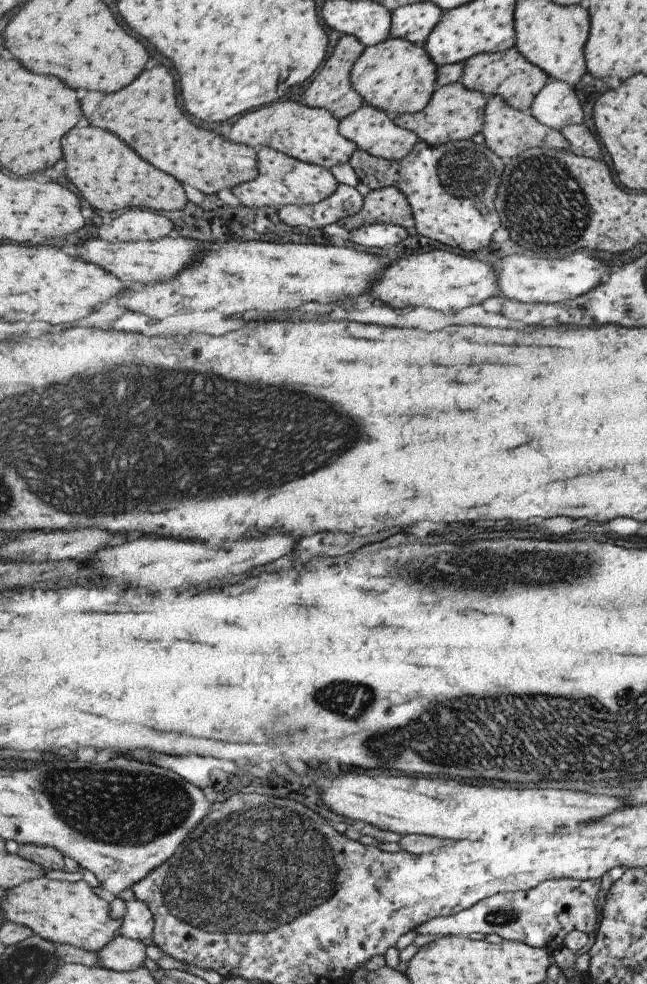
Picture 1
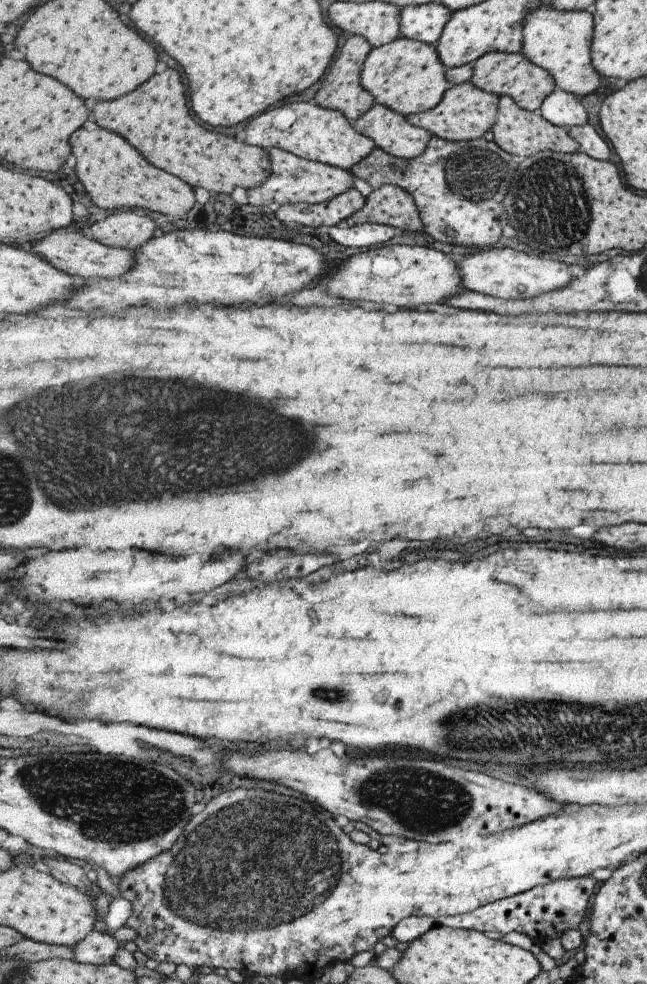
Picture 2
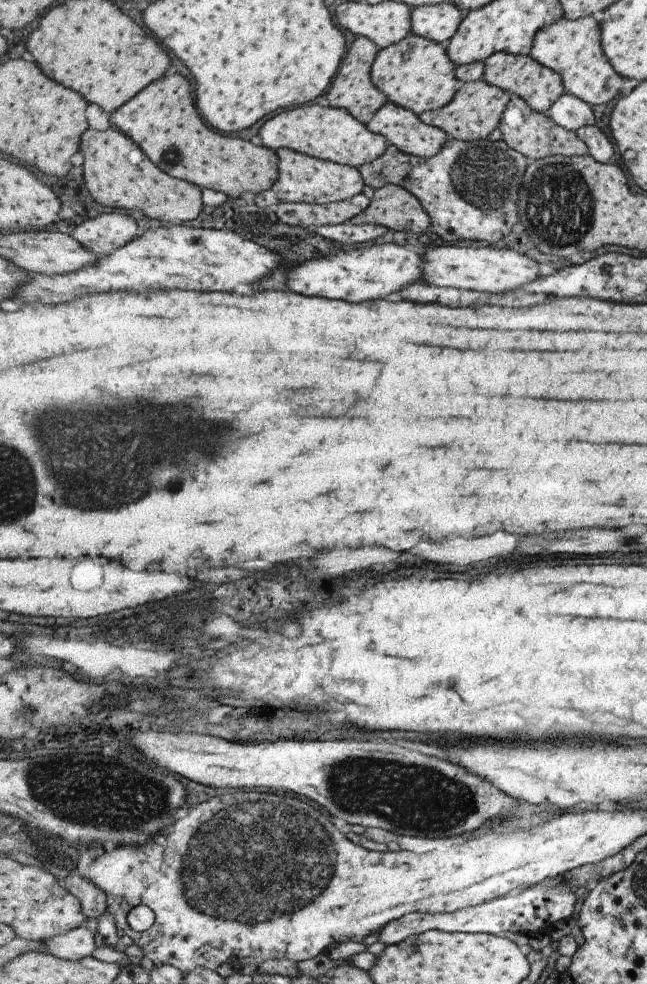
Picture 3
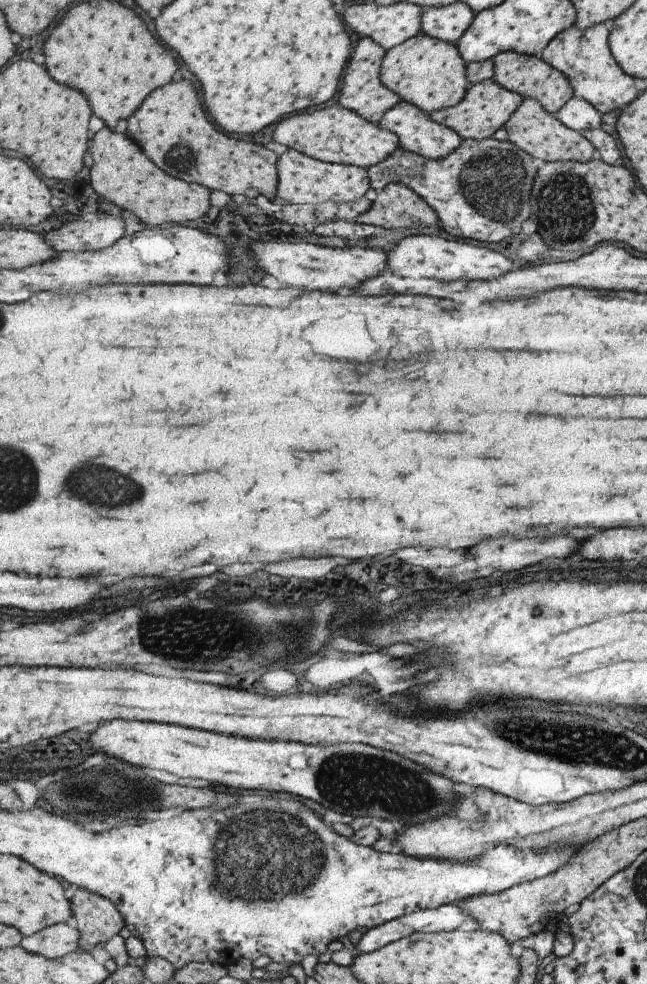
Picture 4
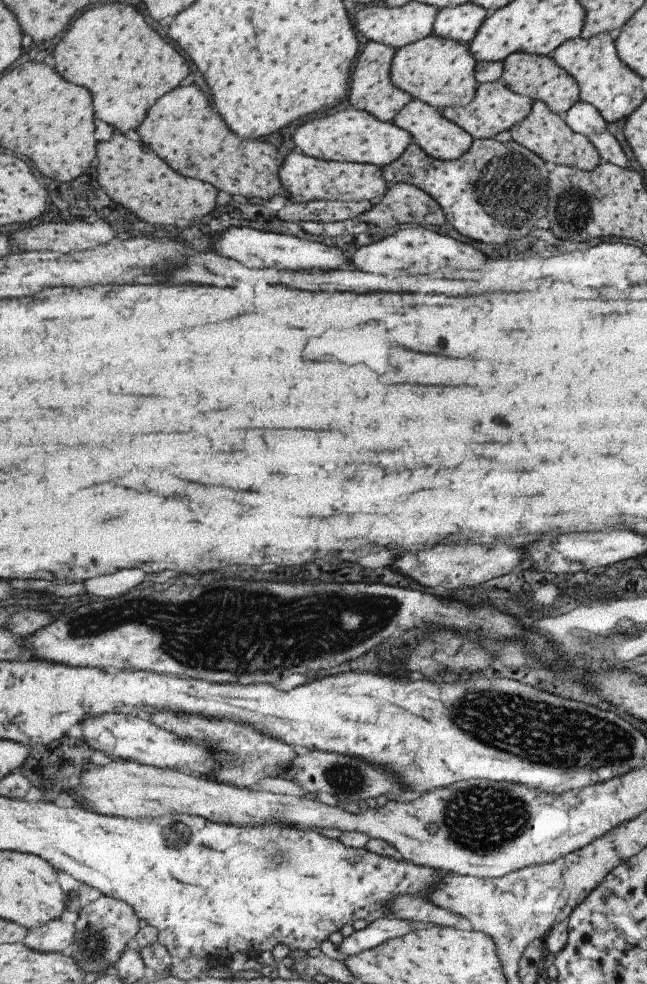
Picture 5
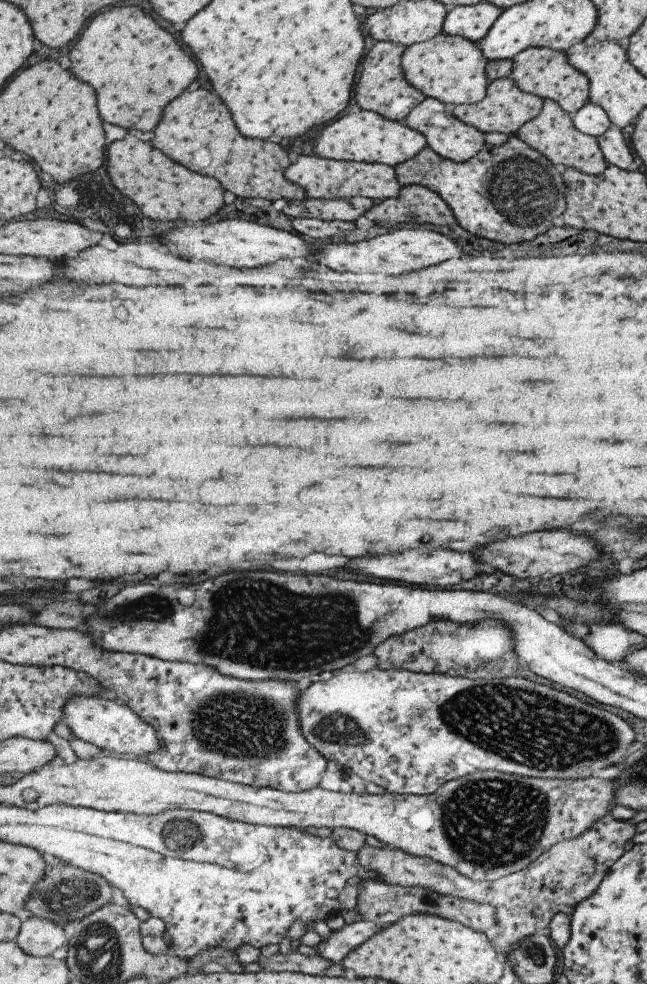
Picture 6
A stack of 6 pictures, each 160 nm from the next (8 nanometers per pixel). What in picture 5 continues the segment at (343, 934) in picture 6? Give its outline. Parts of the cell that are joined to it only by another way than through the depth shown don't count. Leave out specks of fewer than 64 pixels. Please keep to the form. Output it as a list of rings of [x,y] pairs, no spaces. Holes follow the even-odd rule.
[[[387,916],[376,921],[369,922],[364,929],[359,929],[343,938],[338,946],[339,952],[346,957],[351,957],[371,950],[388,940],[399,938],[410,933],[417,925],[413,922]]]

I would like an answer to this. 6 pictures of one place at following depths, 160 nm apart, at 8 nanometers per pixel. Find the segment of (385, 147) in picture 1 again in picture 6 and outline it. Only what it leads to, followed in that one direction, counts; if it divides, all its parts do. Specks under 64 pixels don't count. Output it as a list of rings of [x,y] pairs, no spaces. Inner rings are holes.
[[[433,97],[426,99],[403,122],[426,134],[428,146],[443,158],[454,160],[456,163],[464,163],[475,158],[485,143],[484,132],[463,122],[450,111],[450,106]]]

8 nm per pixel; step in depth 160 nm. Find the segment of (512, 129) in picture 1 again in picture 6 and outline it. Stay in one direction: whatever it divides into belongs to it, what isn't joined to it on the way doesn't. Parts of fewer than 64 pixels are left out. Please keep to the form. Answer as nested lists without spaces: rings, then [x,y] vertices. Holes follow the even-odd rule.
[[[546,99],[542,113],[537,118],[530,120],[518,130],[518,135],[529,146],[535,147],[539,152],[551,159],[554,164],[563,164],[565,167],[583,171],[588,175],[600,175],[607,164],[599,150],[596,137],[583,134],[575,126],[573,116],[555,101]]]

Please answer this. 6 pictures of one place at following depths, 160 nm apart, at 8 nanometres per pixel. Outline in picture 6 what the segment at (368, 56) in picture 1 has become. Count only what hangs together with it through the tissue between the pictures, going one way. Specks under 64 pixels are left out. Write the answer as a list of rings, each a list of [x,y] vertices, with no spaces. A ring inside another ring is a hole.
[[[445,32],[428,41],[407,47],[402,65],[407,80],[427,97],[444,102],[450,107],[481,102],[491,85],[487,76],[489,60],[478,43],[461,35]]]

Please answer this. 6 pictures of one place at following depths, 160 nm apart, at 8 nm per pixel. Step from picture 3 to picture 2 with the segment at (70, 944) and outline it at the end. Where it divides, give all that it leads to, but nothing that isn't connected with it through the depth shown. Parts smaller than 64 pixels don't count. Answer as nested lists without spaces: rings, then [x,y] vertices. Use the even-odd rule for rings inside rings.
[[[103,928],[94,930],[89,938],[79,942],[73,947],[75,950],[75,961],[91,965],[105,965],[115,962],[115,954],[119,948],[123,948],[123,943],[115,940],[110,932]]]

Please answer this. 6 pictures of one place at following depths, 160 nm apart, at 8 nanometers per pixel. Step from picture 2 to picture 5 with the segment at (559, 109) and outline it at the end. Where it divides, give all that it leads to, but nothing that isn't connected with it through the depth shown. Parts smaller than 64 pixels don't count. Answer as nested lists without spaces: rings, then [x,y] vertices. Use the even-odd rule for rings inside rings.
[[[582,100],[572,106],[566,112],[564,118],[575,132],[581,133],[587,138],[597,136],[605,131],[602,113],[591,103]]]

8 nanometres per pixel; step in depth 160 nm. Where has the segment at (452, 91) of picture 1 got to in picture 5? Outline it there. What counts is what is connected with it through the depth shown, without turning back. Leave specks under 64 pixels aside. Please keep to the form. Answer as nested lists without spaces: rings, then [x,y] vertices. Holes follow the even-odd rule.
[[[503,80],[479,85],[478,93],[467,106],[447,107],[442,113],[455,124],[462,126],[475,139],[492,139],[499,132],[510,131],[518,122],[525,120],[534,108],[534,99],[517,94]]]

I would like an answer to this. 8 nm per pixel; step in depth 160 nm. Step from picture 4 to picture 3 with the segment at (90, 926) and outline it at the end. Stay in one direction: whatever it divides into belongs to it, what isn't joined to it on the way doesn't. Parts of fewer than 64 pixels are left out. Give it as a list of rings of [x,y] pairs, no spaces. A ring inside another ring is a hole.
[[[73,871],[69,872],[63,884],[82,902],[82,909],[87,917],[97,920],[107,914],[107,895],[89,879]]]

